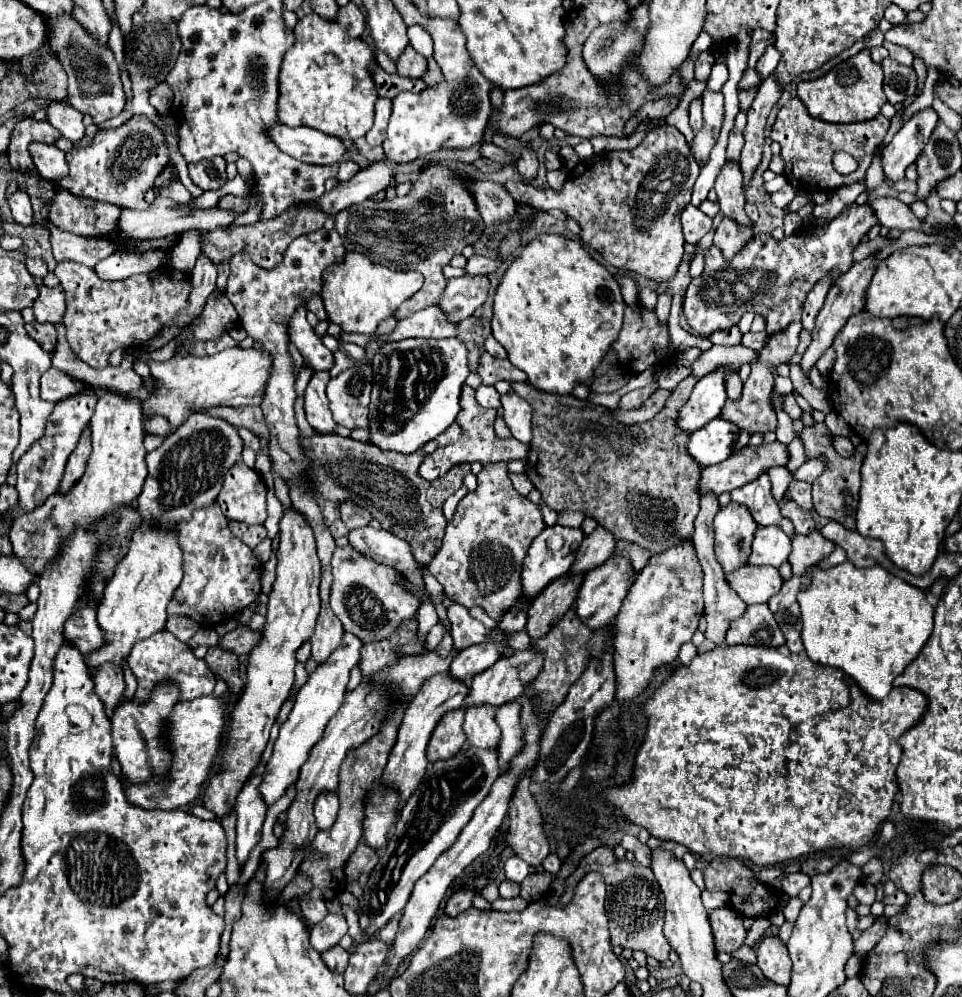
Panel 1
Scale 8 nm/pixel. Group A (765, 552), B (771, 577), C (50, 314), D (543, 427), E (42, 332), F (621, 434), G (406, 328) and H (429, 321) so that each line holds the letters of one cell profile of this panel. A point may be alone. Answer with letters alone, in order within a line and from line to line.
A
B
C
D F
E
G H

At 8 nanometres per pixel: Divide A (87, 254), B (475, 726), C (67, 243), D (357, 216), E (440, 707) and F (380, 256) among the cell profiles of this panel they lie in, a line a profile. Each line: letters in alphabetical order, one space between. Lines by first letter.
A C
B
D F
E

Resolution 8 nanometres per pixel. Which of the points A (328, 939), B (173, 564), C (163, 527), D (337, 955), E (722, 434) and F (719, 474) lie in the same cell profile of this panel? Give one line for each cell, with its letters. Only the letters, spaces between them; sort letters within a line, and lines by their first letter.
A
B C
D
E
F

